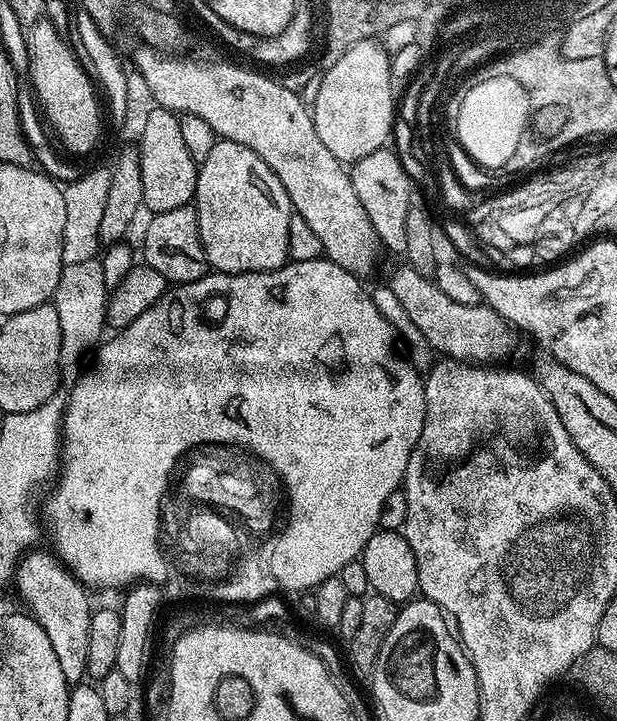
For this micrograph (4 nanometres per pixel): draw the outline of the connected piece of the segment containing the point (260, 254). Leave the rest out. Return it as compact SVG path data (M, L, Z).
M217 139L214 150L205 160L199 161L196 173L196 195L194 207L198 214L198 230L202 238L202 246L206 250L209 265L218 272L272 272L276 268L289 263L288 239L290 238L290 222L294 209L282 182L246 146L238 142Z

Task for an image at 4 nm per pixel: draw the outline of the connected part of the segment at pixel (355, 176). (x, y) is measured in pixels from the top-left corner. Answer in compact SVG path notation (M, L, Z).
M391 147L379 148L374 150L374 154L366 154L366 158L355 161L351 165L350 175L354 194L358 194L358 202L362 202L374 226L377 241L392 252L406 253L406 214L414 203L414 183L406 174L399 156Z

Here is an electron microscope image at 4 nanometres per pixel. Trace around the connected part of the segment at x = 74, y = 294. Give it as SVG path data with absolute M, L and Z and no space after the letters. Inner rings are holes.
M99 259L65 264L58 278L56 293L51 299L51 303L58 310L58 326L62 326L60 358L65 365L78 363L88 351L91 353L101 343L108 319L109 295L104 266Z

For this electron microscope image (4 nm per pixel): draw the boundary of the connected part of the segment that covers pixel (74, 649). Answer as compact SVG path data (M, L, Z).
M29 550L19 557L14 577L14 588L24 599L23 607L30 613L31 619L42 626L47 647L52 647L54 662L60 672L75 686L88 676L86 653L90 643L90 618L94 604L88 601L89 589L76 579L60 557L48 552Z

